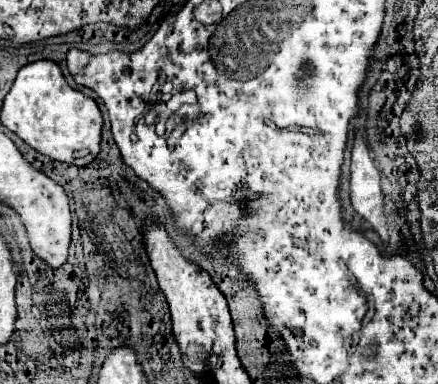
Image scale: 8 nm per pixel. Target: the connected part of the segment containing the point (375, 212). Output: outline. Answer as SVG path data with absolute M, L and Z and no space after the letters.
M356 130L350 166L350 202L352 208L372 226L384 244L390 240L386 212L384 212L384 192L382 174L370 156L368 144L360 130Z

